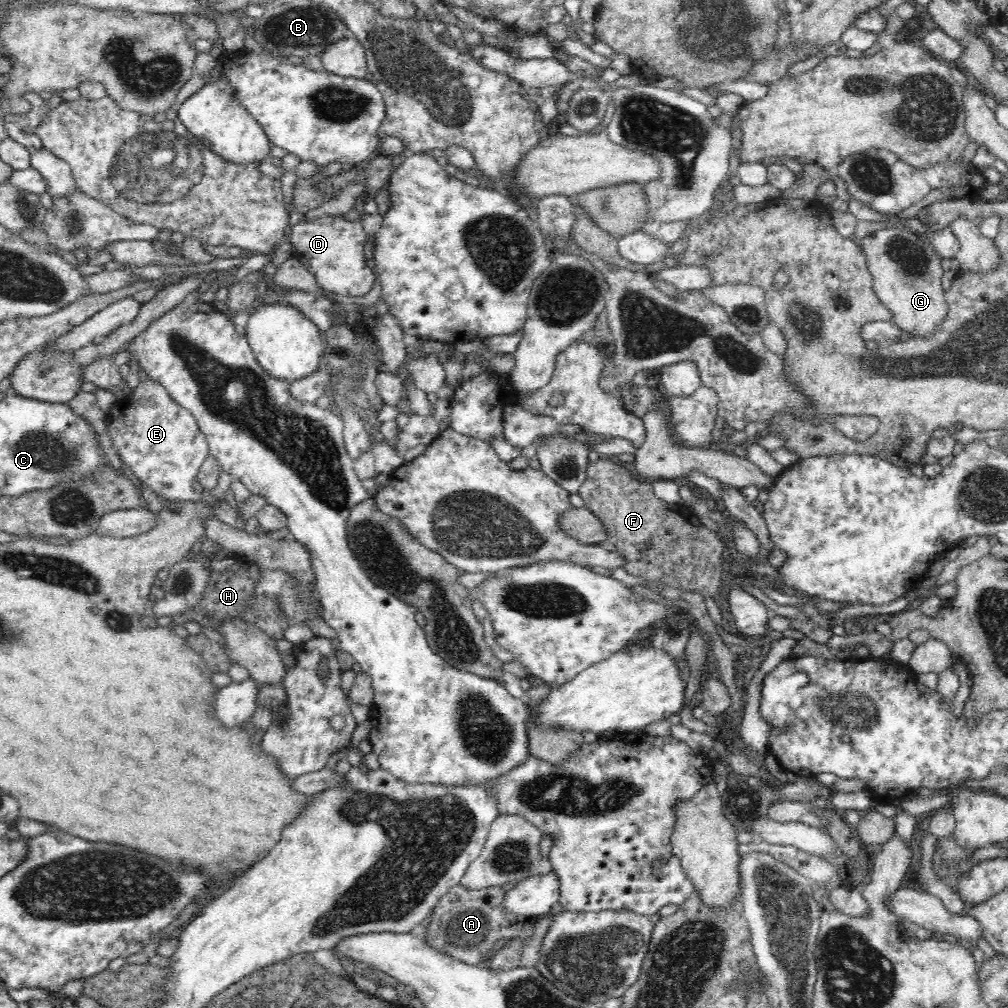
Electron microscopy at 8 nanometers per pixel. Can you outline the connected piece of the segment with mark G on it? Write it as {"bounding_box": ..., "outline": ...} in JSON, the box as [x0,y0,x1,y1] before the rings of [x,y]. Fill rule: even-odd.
{"bounding_box":[857,225,948,337],"outline":[[[903,225],[878,230],[857,242],[873,276],[873,289],[894,315],[893,322],[914,337],[932,335],[948,315],[945,292],[942,289],[941,256],[928,241]]]}

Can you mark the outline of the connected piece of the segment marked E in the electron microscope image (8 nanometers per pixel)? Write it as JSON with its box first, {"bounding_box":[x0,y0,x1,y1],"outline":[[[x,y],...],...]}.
{"bounding_box":[106,382,210,502],"outline":[[[142,382],[135,392],[125,395],[107,414],[106,432],[114,441],[122,461],[143,484],[168,501],[206,502],[207,497],[196,491],[192,484],[210,456],[206,437],[194,415],[178,405],[158,382]]]}

